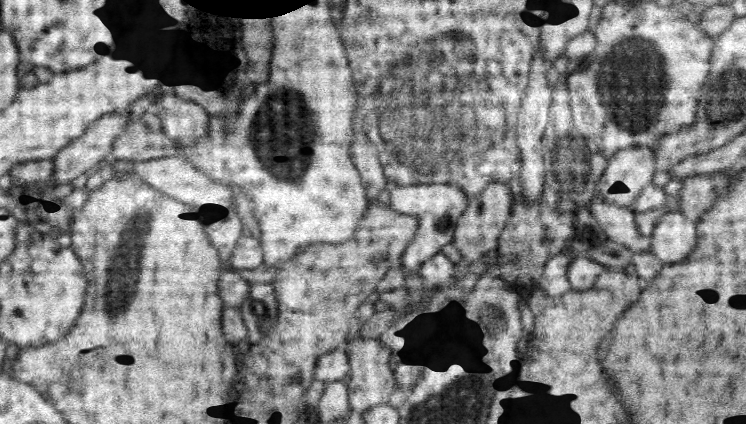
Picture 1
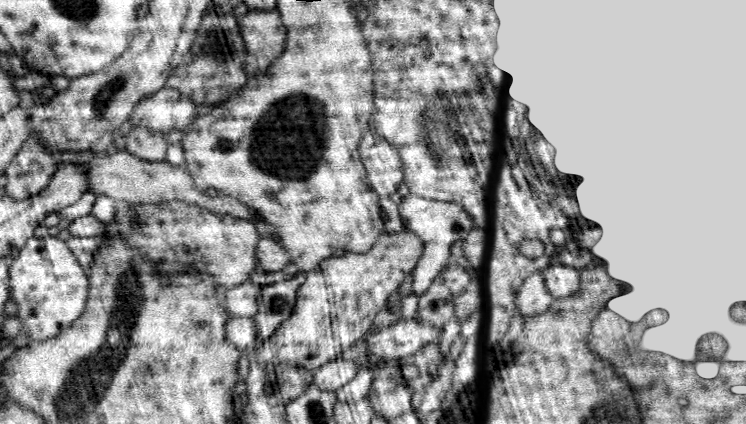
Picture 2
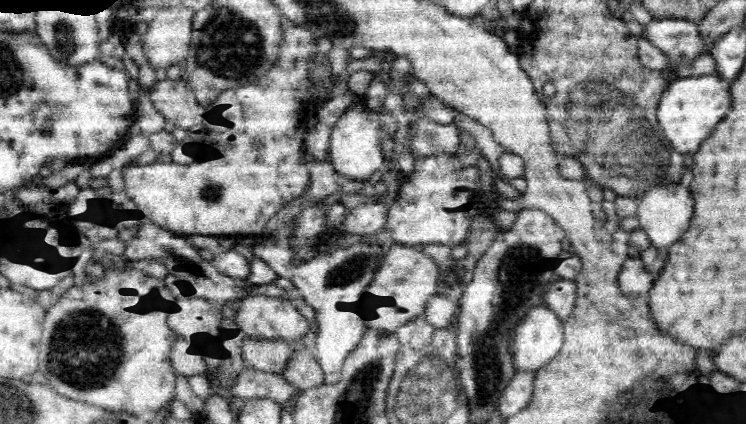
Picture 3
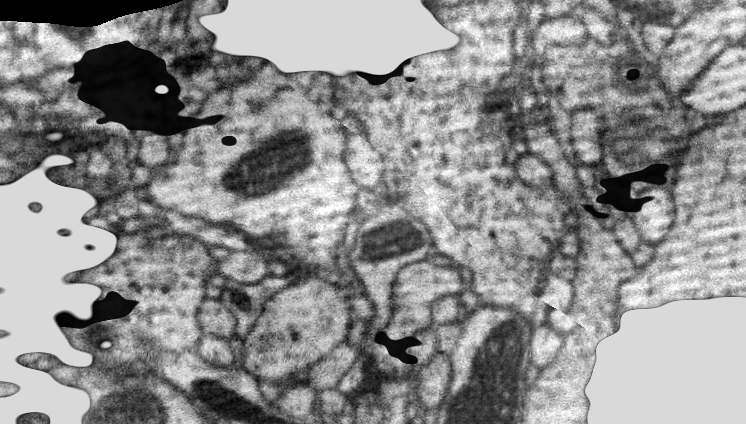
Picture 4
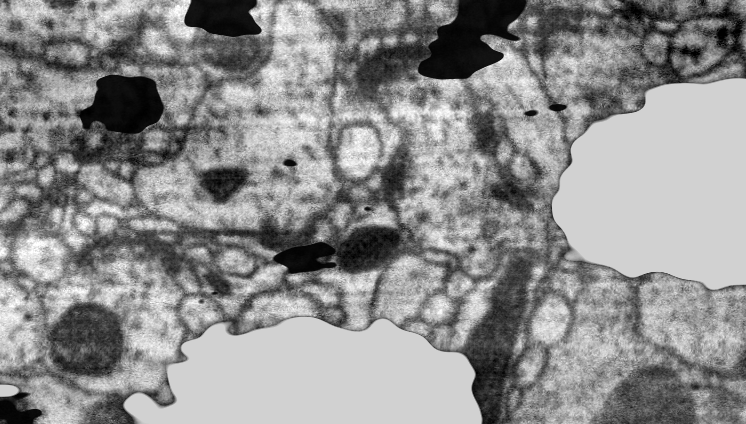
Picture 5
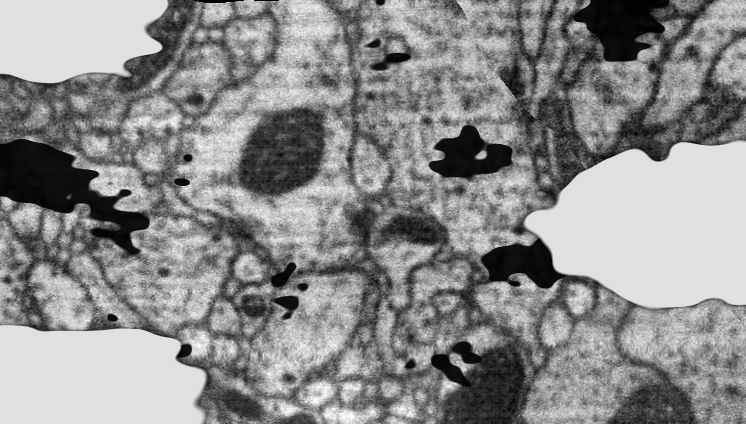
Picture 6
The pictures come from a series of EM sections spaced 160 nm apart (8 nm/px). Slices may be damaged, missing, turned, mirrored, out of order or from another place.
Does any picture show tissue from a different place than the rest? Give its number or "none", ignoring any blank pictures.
none

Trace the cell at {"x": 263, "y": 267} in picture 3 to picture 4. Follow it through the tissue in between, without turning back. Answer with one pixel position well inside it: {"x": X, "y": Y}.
{"x": 246, "y": 301}

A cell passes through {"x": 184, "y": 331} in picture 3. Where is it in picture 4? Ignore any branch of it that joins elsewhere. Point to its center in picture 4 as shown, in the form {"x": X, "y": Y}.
{"x": 215, "y": 319}

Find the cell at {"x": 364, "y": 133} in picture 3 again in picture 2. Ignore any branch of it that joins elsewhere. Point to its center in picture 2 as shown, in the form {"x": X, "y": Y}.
{"x": 385, "y": 167}

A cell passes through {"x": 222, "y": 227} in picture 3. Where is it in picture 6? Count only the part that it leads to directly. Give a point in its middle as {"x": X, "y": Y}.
{"x": 274, "y": 155}

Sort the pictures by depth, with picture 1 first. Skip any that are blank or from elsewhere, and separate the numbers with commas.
1, 2, 6, 4, 5, 3

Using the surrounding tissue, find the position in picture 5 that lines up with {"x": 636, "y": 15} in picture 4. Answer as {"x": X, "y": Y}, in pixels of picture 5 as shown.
{"x": 643, "y": 22}

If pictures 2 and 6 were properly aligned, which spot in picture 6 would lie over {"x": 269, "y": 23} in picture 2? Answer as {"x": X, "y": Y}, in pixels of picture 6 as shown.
{"x": 263, "y": 32}

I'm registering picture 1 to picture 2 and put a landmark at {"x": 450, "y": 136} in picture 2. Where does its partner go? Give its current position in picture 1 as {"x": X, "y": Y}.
{"x": 431, "y": 136}

